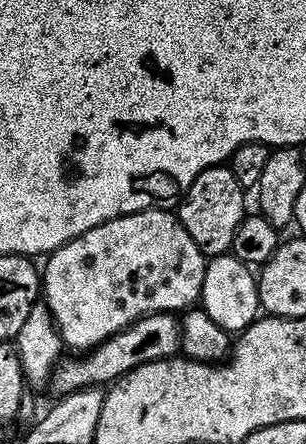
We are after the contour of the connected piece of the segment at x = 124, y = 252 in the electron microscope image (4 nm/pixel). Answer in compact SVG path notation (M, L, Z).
M150 207L105 221L50 252L45 259L47 264L41 267L41 299L59 328L64 348L72 347L75 350L72 352L86 353L147 315L162 311L182 313L194 308L203 293L207 260L208 256L197 249L193 237L185 233L185 225L181 225L174 210Z

